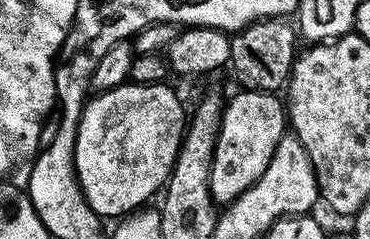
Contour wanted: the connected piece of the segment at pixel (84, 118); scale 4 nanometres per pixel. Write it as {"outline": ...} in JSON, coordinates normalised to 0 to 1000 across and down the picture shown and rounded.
{"outline":[[[349,339],[295,381],[273,381],[257,406],[230,427],[205,544],[205,745],[259,900],[332,908],[386,870],[397,854],[389,845],[451,770],[486,636],[486,594],[497,586],[503,464],[497,481],[484,406],[443,347]]]}

